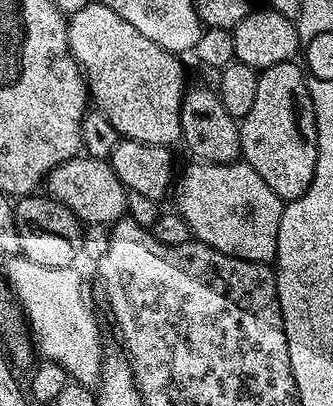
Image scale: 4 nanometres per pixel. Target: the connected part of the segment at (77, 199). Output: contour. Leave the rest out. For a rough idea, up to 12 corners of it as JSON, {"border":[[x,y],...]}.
{"border":[[70,157],[45,189],[87,225],[127,212],[110,160]]}

